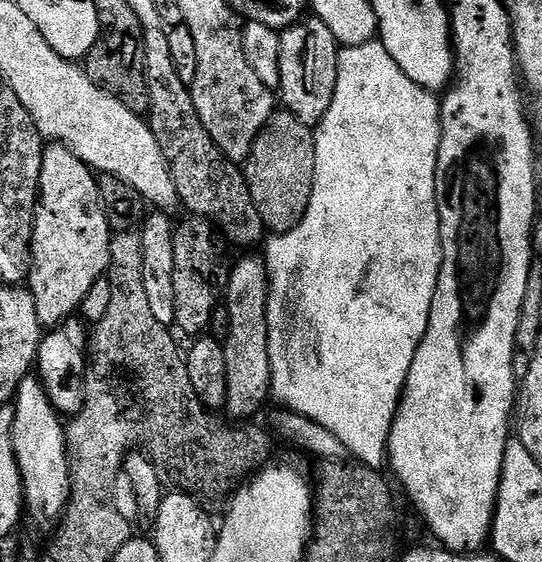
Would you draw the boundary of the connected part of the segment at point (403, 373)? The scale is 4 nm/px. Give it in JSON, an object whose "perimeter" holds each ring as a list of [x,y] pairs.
{"perimeter":[[[373,38],[371,40],[365,40],[363,44],[350,46],[349,48],[341,47],[339,54],[338,82],[334,90],[334,102],[330,102],[330,110],[326,110],[326,114],[314,128],[316,153],[314,154],[314,190],[310,194],[310,206],[306,206],[306,214],[302,218],[302,222],[298,226],[294,226],[294,230],[269,235],[266,243],[263,245],[263,248],[265,248],[262,248],[264,264],[268,268],[268,349],[270,350],[270,370],[272,371],[272,390],[270,396],[273,401],[277,400],[277,402],[280,403],[277,405],[279,405],[283,411],[293,412],[299,416],[310,418],[310,422],[318,422],[318,426],[322,426],[325,430],[330,430],[330,434],[335,434],[342,442],[342,446],[346,446],[348,455],[353,461],[362,463],[367,466],[367,468],[380,470],[385,467],[388,458],[390,430],[392,429],[392,423],[396,417],[396,410],[400,405],[400,396],[406,386],[406,378],[410,374],[410,366],[414,362],[414,354],[418,350],[418,346],[422,342],[422,338],[428,329],[432,299],[436,293],[438,278],[440,277],[440,267],[442,266],[440,215],[438,214],[438,206],[436,205],[436,167],[438,166],[438,150],[440,149],[440,100],[438,99],[437,93],[430,92],[428,89],[418,86],[418,82],[406,78],[402,66],[398,66],[398,62],[394,62],[394,58],[390,58],[386,46],[380,43],[379,39]]]}

